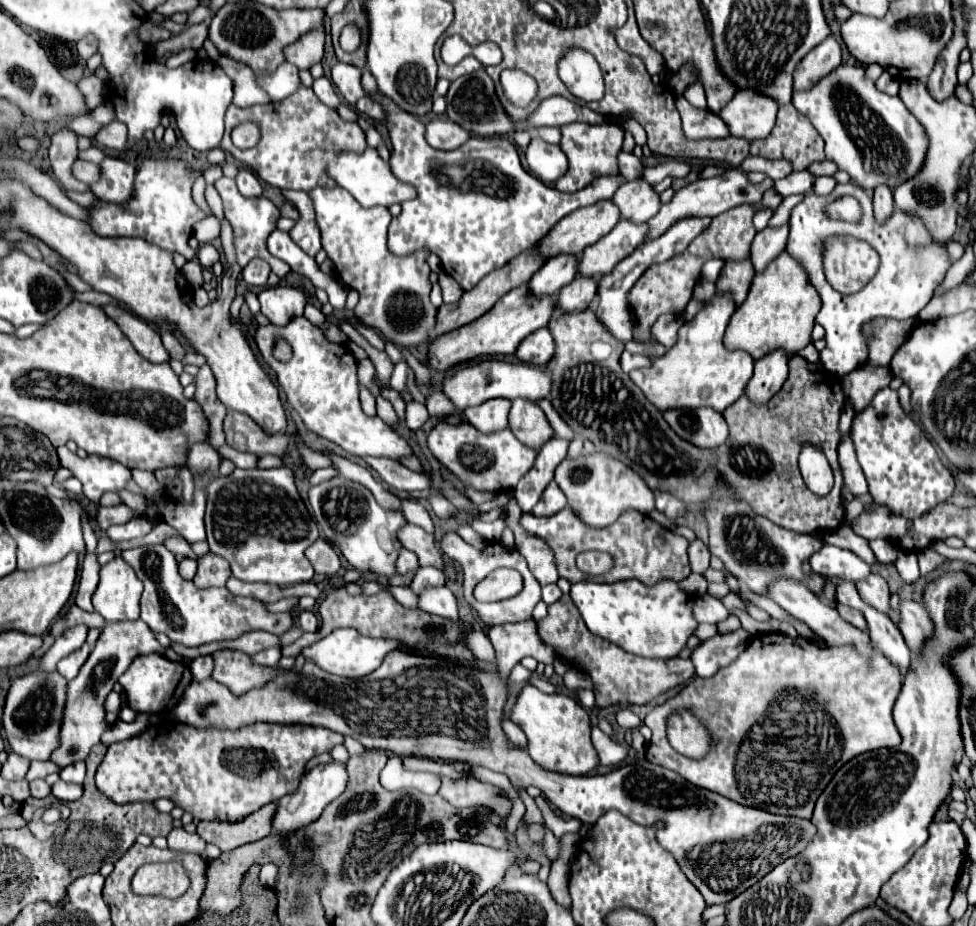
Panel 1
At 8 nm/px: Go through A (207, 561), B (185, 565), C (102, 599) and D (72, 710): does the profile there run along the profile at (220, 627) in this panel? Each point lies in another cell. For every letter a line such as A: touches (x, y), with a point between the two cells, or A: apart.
A: touches (206, 587)
B: touches (181, 575)
C: touches (138, 579)
D: touches (147, 625)

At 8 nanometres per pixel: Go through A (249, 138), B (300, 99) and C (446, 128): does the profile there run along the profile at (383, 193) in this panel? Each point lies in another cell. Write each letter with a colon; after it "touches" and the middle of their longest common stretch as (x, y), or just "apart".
A: apart
B: touches (335, 160)
C: apart

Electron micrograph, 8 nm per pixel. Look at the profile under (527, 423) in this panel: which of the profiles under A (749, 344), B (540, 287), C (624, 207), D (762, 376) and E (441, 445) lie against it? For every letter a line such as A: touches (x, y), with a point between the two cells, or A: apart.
A: apart
B: apart
C: apart
D: apart
E: touches (520, 441)

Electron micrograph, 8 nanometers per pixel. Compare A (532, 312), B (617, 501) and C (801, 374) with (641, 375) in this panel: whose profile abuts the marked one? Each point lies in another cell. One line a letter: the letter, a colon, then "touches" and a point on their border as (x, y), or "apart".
A: apart
B: apart
C: touches (644, 394)

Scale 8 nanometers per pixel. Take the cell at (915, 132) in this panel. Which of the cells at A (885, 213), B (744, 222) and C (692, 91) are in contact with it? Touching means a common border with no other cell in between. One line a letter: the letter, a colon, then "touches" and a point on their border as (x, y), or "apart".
A: touches (881, 185)
B: apart
C: apart

